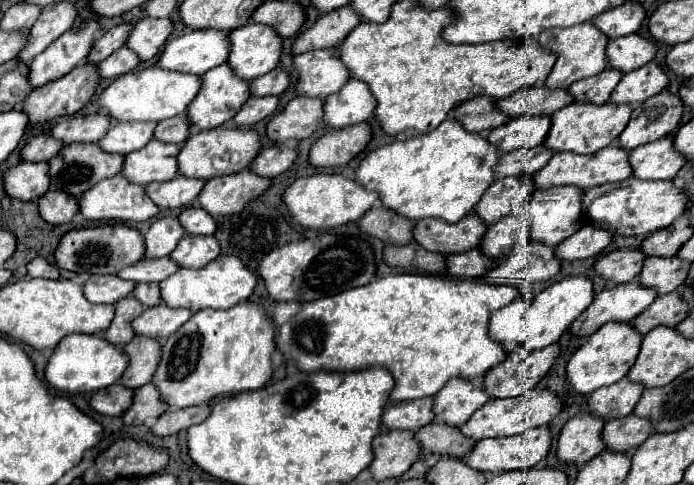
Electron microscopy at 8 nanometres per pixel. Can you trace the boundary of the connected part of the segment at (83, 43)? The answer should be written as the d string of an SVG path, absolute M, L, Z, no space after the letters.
M90 15L88 19L84 19L84 29L74 27L52 41L50 47L46 47L30 61L32 87L42 87L54 79L60 79L76 65L86 61L100 29L102 25L96 15Z

